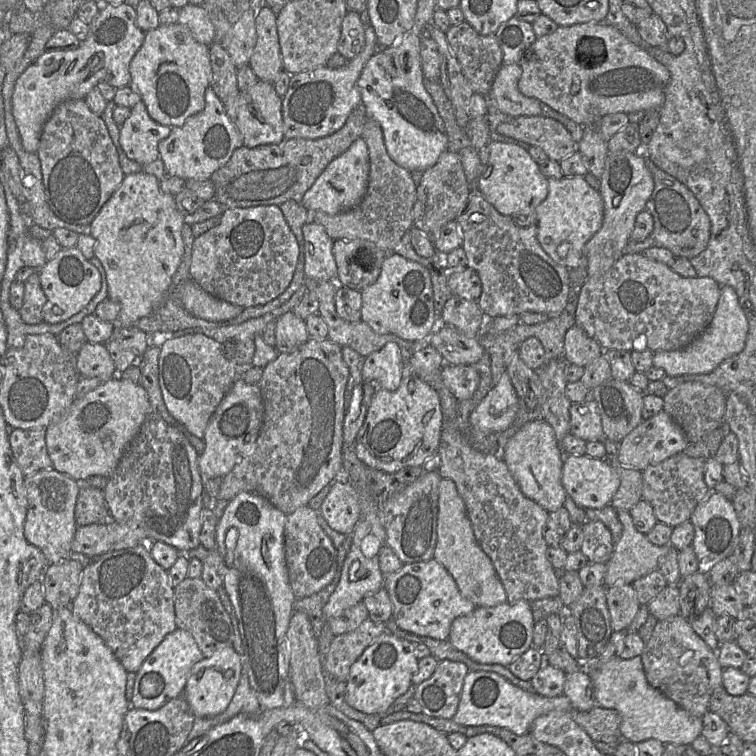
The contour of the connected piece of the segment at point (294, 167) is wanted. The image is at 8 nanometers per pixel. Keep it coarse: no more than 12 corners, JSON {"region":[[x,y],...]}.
{"region":[[360,106],[326,137],[235,149],[210,177],[227,209],[301,203],[362,137]]}

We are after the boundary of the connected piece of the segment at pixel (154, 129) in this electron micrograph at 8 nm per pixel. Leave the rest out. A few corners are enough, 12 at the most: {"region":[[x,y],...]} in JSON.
{"region":[[140,101],[120,128],[126,156],[141,165],[159,158],[171,127]]}

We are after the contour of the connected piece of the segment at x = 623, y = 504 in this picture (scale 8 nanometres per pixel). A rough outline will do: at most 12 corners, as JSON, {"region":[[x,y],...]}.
{"region":[[617,462],[620,484],[610,503],[630,511],[640,501],[642,475]]}

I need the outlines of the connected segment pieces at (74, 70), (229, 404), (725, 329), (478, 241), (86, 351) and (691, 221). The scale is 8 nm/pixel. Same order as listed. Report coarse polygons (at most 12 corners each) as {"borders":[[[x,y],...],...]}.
{"borders":[[[101,4],[76,49],[44,51],[12,114],[37,153],[60,103],[130,85],[143,44],[135,6]],[[238,374],[198,456],[203,483],[255,447],[263,401]],[[722,286],[705,331],[655,352],[667,376],[707,374],[743,350],[748,321]],[[472,187],[456,221],[487,319],[559,316],[569,269]],[[86,341],[76,354],[81,378],[116,378],[105,344]],[[655,166],[645,209],[654,227],[623,254],[651,247],[694,258],[710,238],[710,219],[694,194]]]}

